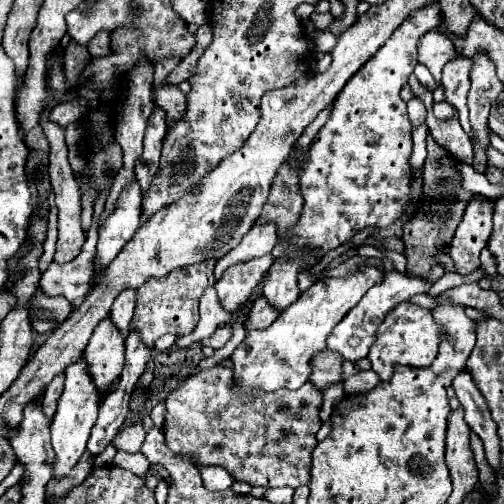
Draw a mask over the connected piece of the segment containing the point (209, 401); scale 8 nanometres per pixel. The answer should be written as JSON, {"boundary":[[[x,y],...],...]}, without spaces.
{"boundary":[[[214,366],[208,370],[196,372],[192,378],[186,378],[168,398],[166,398],[166,422],[164,422],[164,436],[166,444],[172,452],[188,454],[196,458],[200,464],[216,464],[224,466],[234,480],[248,482],[252,486],[292,486],[298,488],[308,484],[310,480],[310,462],[312,452],[318,444],[316,432],[320,430],[320,408],[322,408],[322,394],[316,390],[312,382],[306,382],[302,388],[294,390],[280,390],[272,394],[262,394],[256,398],[246,396],[230,396],[232,386],[232,370]]]}

